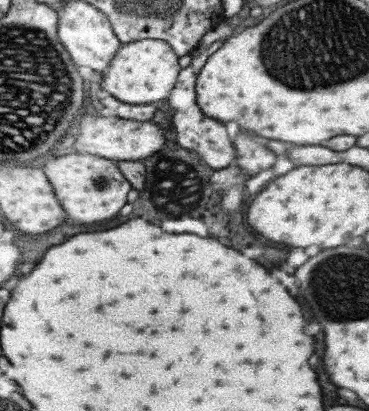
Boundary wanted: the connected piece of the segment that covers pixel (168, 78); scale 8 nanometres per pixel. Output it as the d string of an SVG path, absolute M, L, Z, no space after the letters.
M148 38L123 43L114 60L103 73L101 88L126 104L154 104L167 100L176 88L182 72L180 57L174 47L165 40Z

